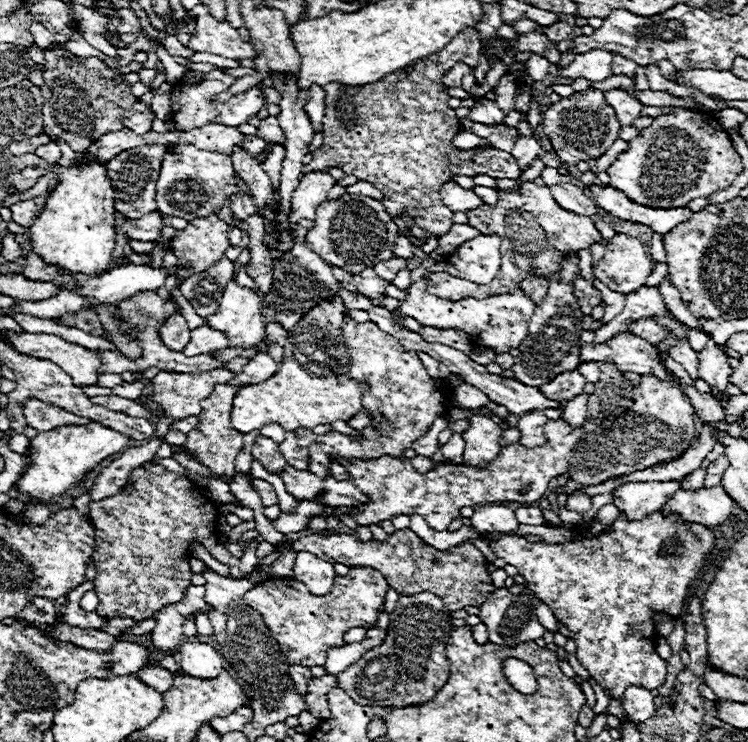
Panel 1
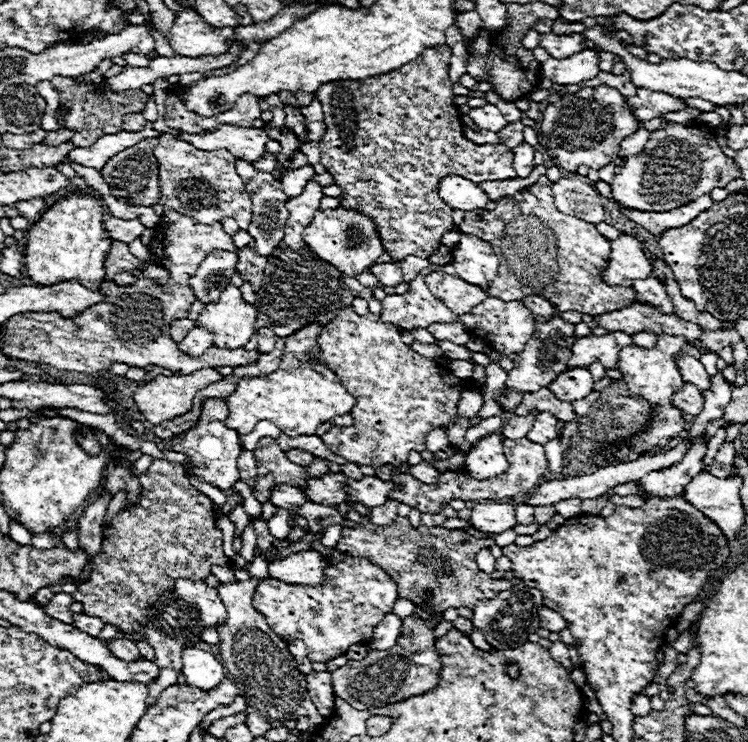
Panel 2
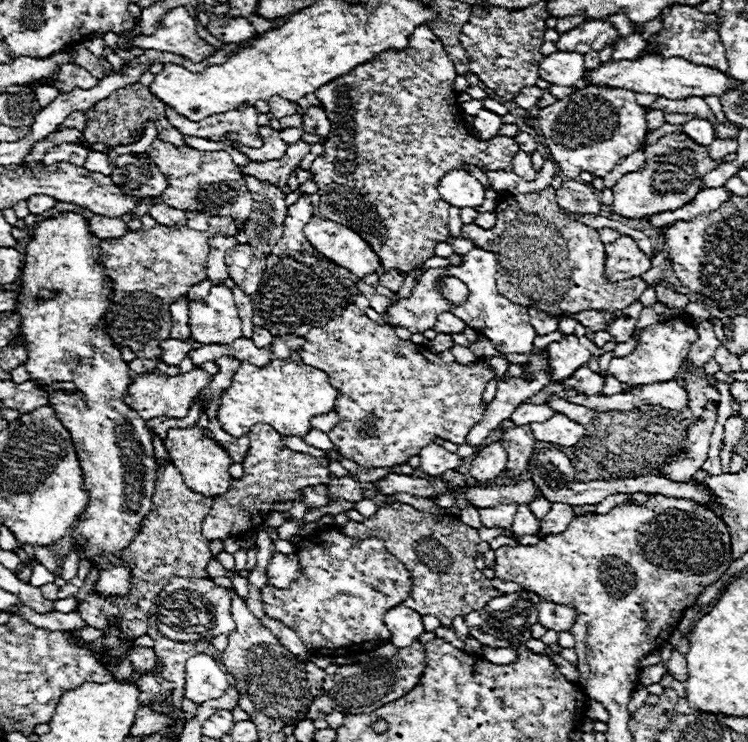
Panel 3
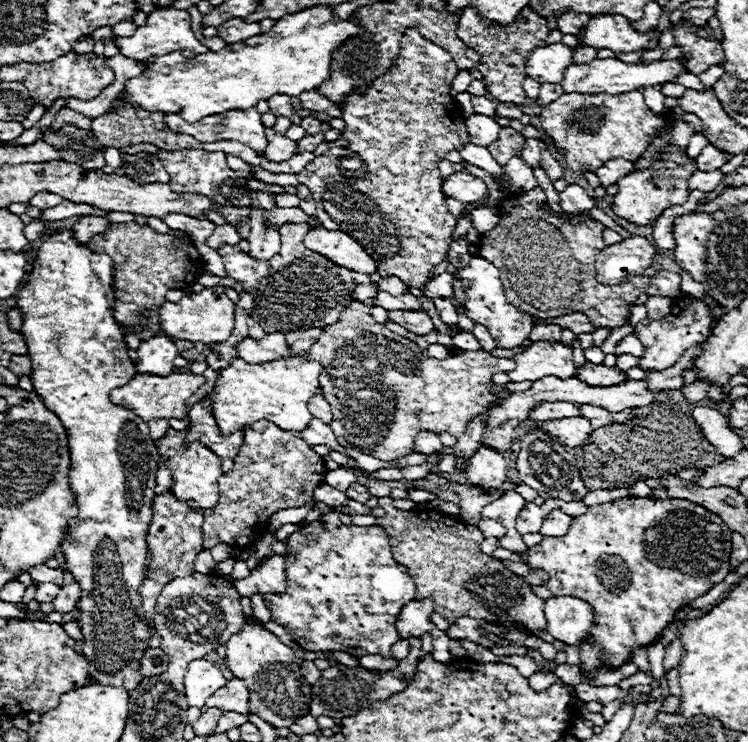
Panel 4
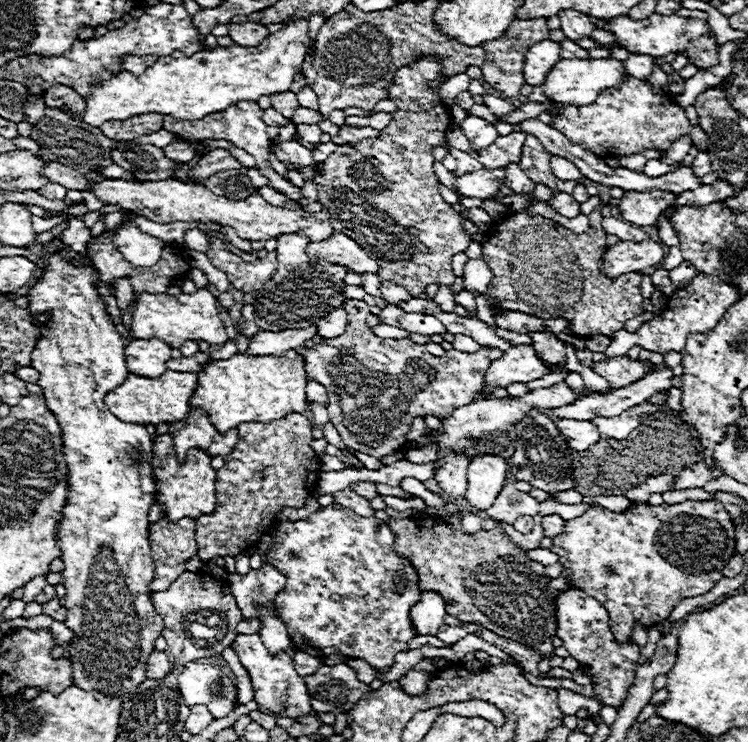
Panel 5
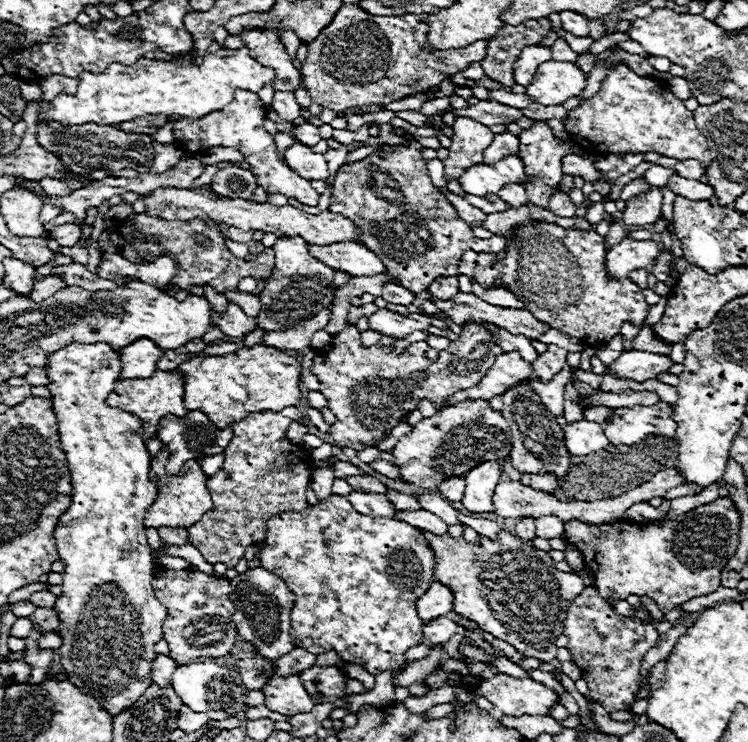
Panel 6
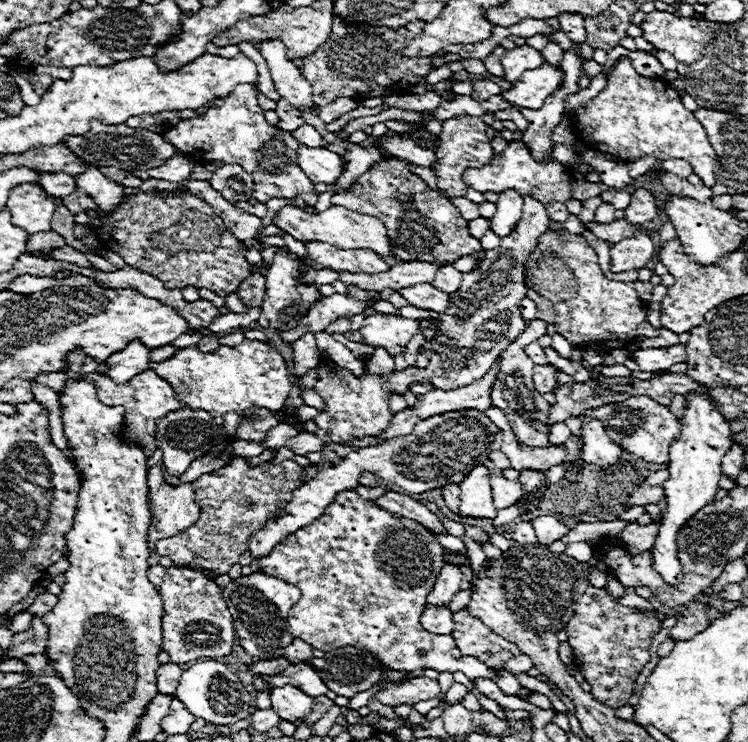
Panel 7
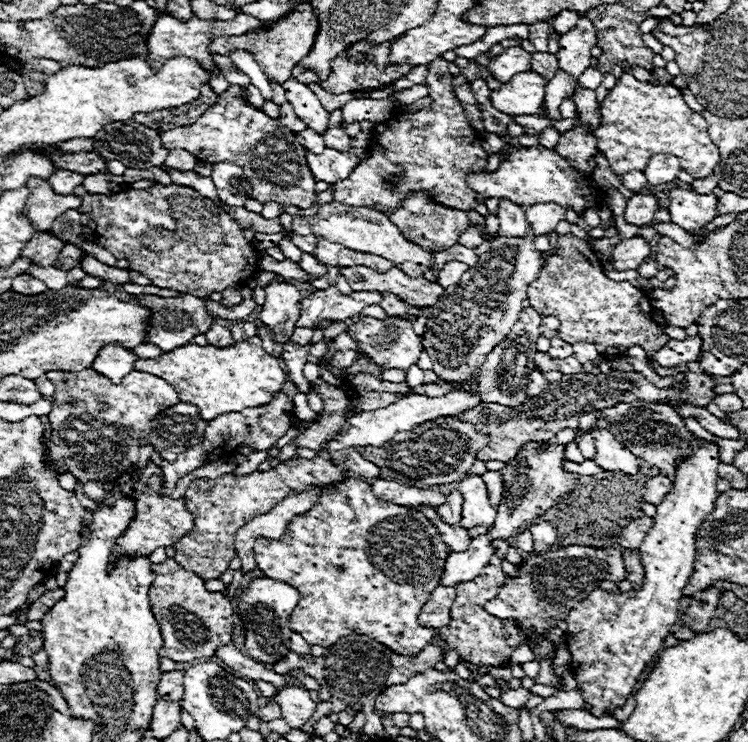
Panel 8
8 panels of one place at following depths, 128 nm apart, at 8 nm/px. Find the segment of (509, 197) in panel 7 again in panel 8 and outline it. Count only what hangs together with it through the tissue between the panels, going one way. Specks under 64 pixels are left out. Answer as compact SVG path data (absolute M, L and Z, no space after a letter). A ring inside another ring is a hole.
M502 200L496 216L500 220L500 230L498 230L500 236L522 238L528 234L528 222L526 222L522 206L512 204L510 200Z

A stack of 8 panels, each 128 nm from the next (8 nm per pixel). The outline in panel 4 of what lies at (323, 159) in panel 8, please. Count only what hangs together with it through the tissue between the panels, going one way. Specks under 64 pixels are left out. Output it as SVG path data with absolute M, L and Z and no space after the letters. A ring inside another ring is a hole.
M266 128L266 138L268 138L268 146L266 146L266 152L264 152L266 160L282 162L282 160L288 160L288 158L298 154L296 142L282 136L282 134L276 134L272 128Z

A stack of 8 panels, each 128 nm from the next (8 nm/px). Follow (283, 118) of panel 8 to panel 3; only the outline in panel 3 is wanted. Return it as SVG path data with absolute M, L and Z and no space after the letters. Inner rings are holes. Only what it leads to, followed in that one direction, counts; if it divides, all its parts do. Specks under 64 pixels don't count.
M272 96L272 100L268 100L270 104L270 112L276 116L276 118L282 118L282 116L292 116L296 114L296 102L290 102L290 100L284 100L280 96Z

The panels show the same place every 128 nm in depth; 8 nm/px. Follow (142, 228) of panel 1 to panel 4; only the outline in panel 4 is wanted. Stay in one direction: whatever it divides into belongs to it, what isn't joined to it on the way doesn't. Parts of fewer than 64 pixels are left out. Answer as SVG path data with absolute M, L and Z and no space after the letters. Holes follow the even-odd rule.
M82 216L76 224L74 224L74 238L82 244L86 244L92 236L96 236L96 232L104 232L104 228L108 228L108 220L100 218L100 216Z

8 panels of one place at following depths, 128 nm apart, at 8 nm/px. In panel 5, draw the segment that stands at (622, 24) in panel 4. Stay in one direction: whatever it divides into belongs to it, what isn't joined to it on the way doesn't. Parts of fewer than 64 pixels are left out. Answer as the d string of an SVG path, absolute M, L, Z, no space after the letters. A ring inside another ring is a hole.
M650 14L644 20L632 20L630 16L618 16L616 20L596 20L598 28L610 30L616 34L616 40L634 54L644 54L644 56L652 56L652 58L662 58L670 52L678 52L684 50L688 56L688 62L698 66L698 70L706 70L718 64L718 52L720 46L716 44L714 34L710 34L710 26L704 20L696 20L696 18L680 18L676 14L664 16L664 14Z

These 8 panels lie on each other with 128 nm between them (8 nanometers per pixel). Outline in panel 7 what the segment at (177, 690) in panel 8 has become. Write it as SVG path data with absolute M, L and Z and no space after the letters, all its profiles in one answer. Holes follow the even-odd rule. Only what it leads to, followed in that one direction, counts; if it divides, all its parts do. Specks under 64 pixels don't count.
M174 662L162 664L158 668L158 692L160 694L176 694L180 674L182 674L182 670L178 668L178 664L174 664Z

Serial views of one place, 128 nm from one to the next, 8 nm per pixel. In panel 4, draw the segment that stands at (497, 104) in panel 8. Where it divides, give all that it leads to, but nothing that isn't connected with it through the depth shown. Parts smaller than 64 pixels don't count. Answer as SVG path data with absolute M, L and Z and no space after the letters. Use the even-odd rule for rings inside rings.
M594 58L588 64L570 64L564 70L564 80L560 82L560 86L564 88L566 94L624 94L624 92L632 92L632 90L640 90L646 86L656 86L656 84L666 84L672 82L672 78L676 78L678 74L688 72L686 66L680 60L660 60L660 62L652 62L652 64L628 64L622 62L618 58Z

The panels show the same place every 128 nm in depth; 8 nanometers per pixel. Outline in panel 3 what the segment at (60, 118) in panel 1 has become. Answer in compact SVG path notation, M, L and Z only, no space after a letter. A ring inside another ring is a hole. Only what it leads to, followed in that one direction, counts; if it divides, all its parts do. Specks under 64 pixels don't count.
M140 82L128 86L128 88L120 88L120 92L116 92L116 96L108 96L108 100L102 100L100 104L96 104L94 108L90 108L86 114L88 114L88 126L84 130L84 140L90 142L90 144L96 144L96 142L102 142L106 146L124 146L124 144L130 144L130 142L136 142L138 140L138 132L144 132L144 126L148 124L148 120L154 122L154 126L162 132L162 130L168 130L168 144L174 144L174 146L186 146L184 142L184 136L172 128L164 116L164 110L166 106L160 104L160 100L156 100L146 86L142 86Z

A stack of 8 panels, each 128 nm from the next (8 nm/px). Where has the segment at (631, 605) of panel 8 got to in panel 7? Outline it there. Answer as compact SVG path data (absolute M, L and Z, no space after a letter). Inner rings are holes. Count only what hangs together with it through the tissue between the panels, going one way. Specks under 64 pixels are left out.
M690 394L686 400L686 412L682 422L682 434L672 442L670 446L670 464L668 472L670 478L664 484L664 496L666 496L666 512L660 518L658 524L658 536L652 546L652 568L662 576L662 580L670 586L676 586L682 582L684 572L682 564L678 560L676 552L676 534L682 530L682 526L704 506L714 502L714 494L718 490L718 480L722 478L722 456L732 446L730 426L724 422L724 416L718 414L710 402L708 396ZM590 586L574 608L572 618L564 626L568 634L568 644L574 652L574 666L592 686L590 694L600 704L610 708L620 708L628 704L634 692L636 678L650 658L650 644L660 632L660 620L654 612L638 612L608 598L604 588Z

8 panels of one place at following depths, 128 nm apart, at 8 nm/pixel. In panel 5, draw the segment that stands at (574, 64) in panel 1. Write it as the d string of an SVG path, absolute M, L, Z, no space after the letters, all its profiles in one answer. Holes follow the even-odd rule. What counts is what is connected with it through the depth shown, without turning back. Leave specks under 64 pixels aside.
M544 40L540 44L534 44L526 52L524 60L524 82L530 86L540 86L544 82L544 76L548 74L548 68L560 60L560 44Z

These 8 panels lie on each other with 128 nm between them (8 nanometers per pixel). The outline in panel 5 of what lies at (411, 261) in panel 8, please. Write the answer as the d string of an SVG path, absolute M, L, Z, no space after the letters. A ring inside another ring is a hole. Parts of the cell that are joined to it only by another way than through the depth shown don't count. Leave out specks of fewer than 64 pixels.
M168 178L158 182L134 182L134 180L104 180L94 186L94 194L104 204L120 204L124 210L134 212L136 216L144 216L154 222L216 222L220 226L232 226L240 238L246 240L270 240L280 234L304 232L310 242L322 242L332 236L336 230L326 218L324 212L304 212L304 210L288 210L280 206L268 204L260 194L252 194L246 200L228 200L224 196L212 194L206 186L200 184L184 184L180 180Z

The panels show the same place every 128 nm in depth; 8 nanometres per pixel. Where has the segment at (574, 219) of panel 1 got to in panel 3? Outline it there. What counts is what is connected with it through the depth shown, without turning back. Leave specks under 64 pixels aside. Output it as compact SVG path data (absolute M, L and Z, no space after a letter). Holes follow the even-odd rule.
M552 186L518 196L504 192L498 198L494 214L494 228L484 230L476 224L466 224L462 228L462 238L478 242L496 256L500 270L504 270L496 274L498 288L514 304L538 306L552 316L568 316L584 308L616 312L630 306L648 288L640 276L618 282L604 280L602 270L606 254L598 230L564 214L556 204L556 190ZM454 277L440 278L437 288L444 294L448 300L452 300L454 304L464 304L464 300L468 298L467 286Z

